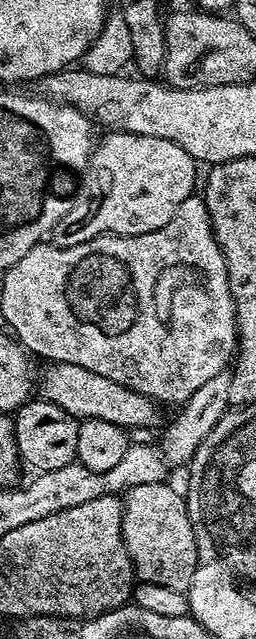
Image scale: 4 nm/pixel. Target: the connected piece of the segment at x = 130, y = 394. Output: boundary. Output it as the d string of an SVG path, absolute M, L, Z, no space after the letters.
M50 362L45 367L46 373L43 376L41 373L40 376L41 399L60 406L60 410L68 410L68 414L75 416L79 422L104 420L127 430L154 427L157 429L163 423L163 409L155 401L128 386L120 386L120 382L112 382L112 378L92 374L92 370L84 370L84 366L75 364Z

